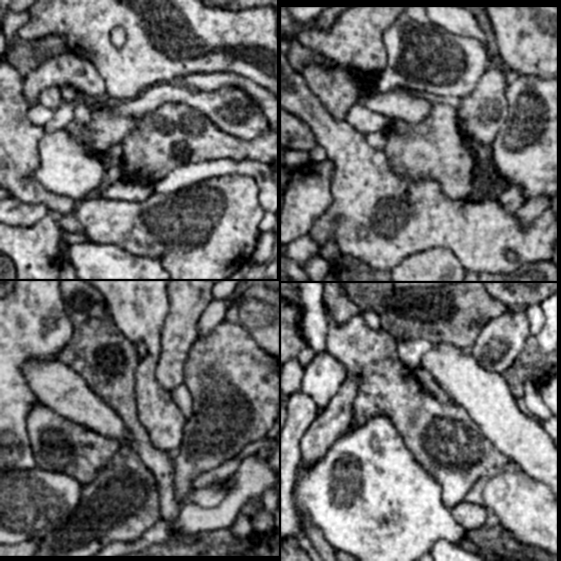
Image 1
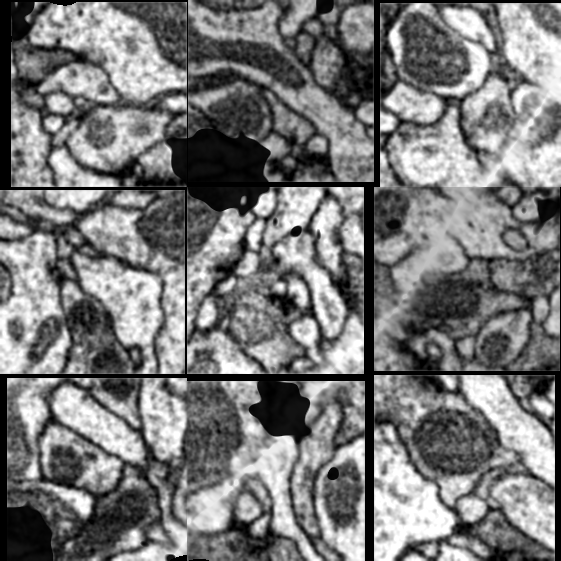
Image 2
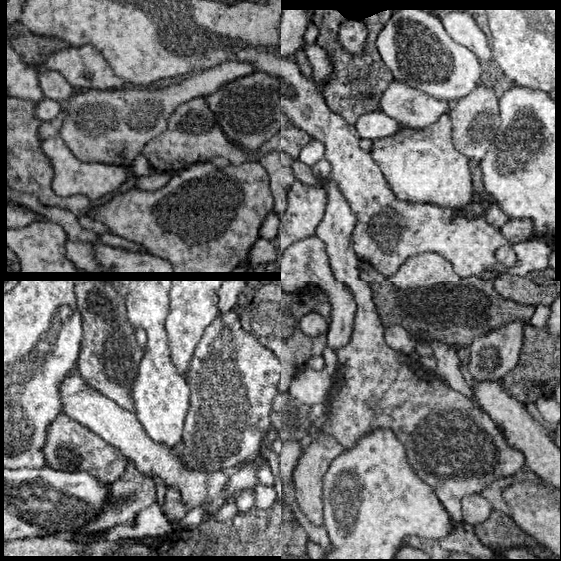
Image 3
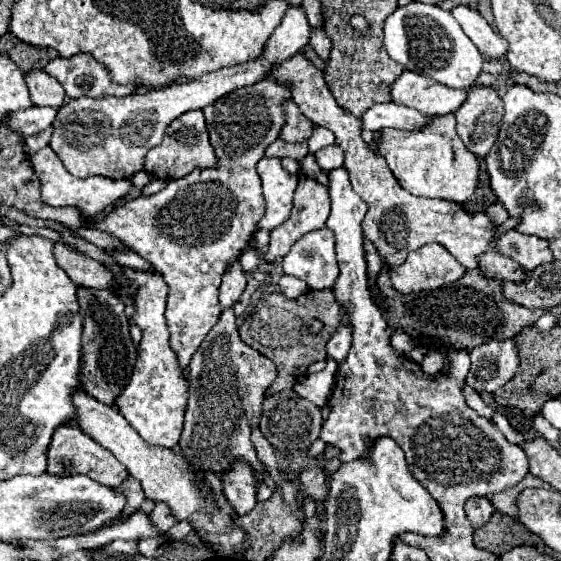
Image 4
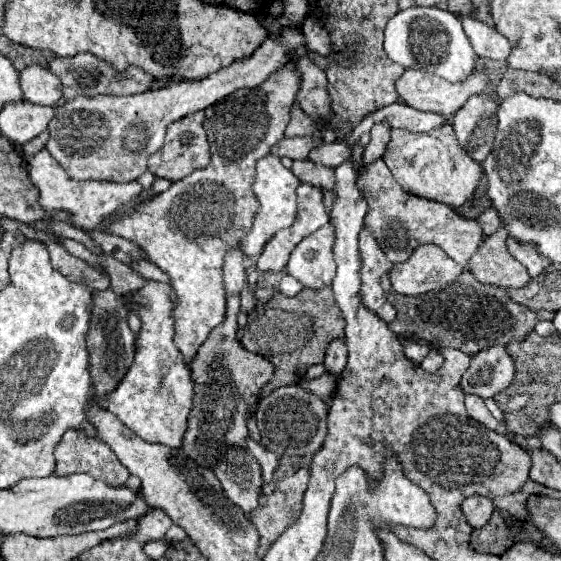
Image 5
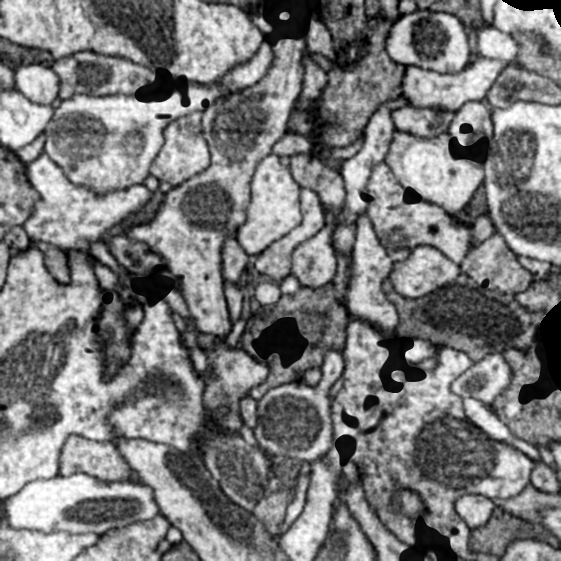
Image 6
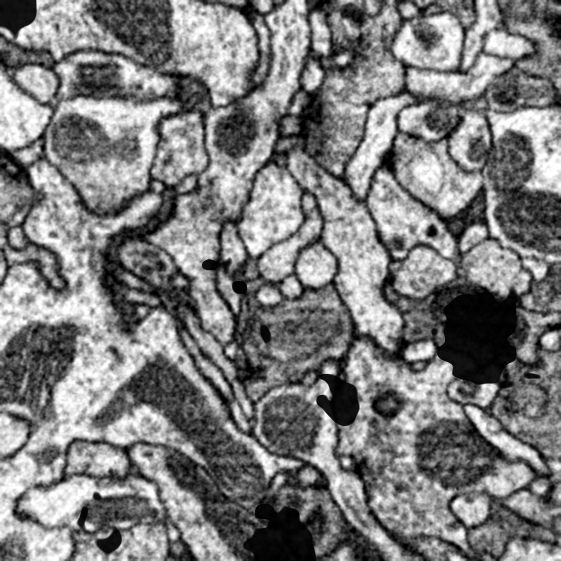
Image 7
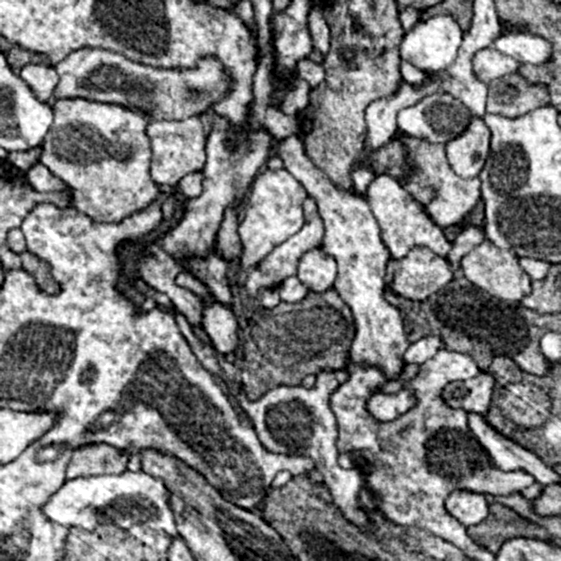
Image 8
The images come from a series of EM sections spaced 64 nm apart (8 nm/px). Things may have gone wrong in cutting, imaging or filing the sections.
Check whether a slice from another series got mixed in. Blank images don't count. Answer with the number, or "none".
none

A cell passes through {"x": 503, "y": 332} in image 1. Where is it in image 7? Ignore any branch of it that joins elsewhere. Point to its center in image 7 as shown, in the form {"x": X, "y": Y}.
{"x": 480, "y": 389}

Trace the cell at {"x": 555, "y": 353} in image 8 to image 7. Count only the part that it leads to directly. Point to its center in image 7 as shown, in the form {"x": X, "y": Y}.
{"x": 551, "y": 341}

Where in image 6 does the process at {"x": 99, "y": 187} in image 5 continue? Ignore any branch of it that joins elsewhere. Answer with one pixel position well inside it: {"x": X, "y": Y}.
{"x": 43, "y": 373}

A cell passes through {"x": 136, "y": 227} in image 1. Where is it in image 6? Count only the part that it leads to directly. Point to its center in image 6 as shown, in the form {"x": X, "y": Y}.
{"x": 190, "y": 231}

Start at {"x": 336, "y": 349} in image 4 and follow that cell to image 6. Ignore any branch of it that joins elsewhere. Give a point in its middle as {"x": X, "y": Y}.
{"x": 294, "y": 423}

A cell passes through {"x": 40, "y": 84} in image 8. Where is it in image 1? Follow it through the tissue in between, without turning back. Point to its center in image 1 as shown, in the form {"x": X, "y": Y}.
{"x": 51, "y": 98}

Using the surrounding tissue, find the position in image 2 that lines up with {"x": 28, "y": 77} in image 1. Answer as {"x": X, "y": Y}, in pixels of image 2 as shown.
{"x": 40, "y": 85}

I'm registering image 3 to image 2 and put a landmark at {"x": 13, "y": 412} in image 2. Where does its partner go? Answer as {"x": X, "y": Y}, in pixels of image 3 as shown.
{"x": 13, "y": 400}

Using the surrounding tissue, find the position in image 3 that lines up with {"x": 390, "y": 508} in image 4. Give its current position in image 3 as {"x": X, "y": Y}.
{"x": 389, "y": 506}

